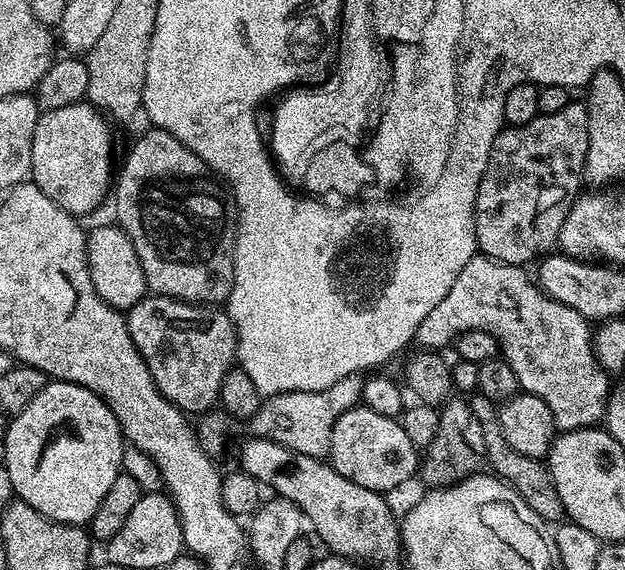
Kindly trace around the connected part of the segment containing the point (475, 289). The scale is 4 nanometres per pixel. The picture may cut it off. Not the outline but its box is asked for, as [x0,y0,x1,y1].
[414,256,609,431]

